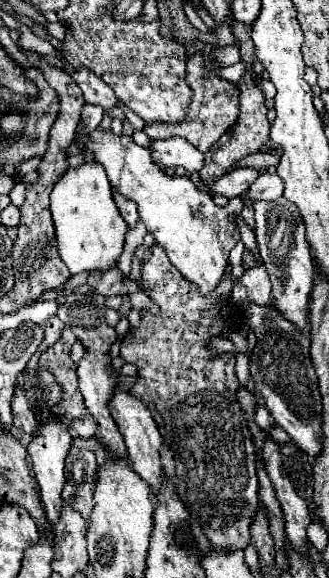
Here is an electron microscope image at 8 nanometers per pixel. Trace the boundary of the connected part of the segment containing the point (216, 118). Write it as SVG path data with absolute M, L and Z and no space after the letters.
M196 51L194 55L188 57L186 61L186 81L192 87L194 95L192 95L192 103L188 107L186 119L178 121L174 125L146 125L144 133L150 139L168 139L168 137L182 137L188 143L192 143L198 151L206 153L210 149L210 145L214 145L214 141L220 139L222 133L226 133L238 119L240 107L238 107L238 87L234 83L228 83L226 79L222 79L216 71L208 69L204 55L200 51Z

